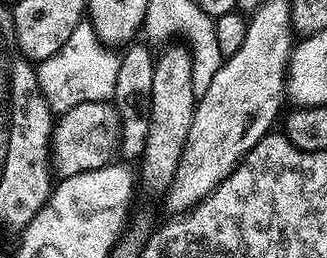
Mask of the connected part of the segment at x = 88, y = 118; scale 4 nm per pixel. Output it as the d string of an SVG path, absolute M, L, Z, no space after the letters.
M83 102L60 113L53 125L49 142L49 167L57 178L83 174L87 170L99 170L114 159L117 139L121 136L121 123L112 103Z

